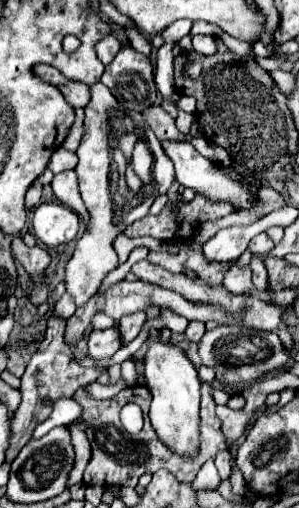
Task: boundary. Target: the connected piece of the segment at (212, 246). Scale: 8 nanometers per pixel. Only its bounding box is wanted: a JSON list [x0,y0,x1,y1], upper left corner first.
[203,226,257,262]

